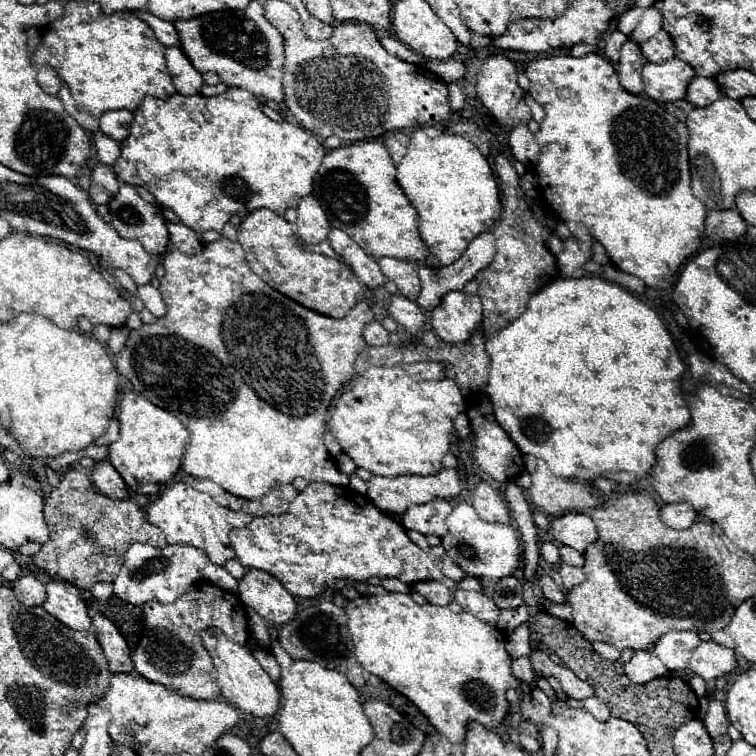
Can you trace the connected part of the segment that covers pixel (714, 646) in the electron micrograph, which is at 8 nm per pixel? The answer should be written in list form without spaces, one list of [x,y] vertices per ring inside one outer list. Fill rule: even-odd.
[[[715,640],[701,642],[689,662],[689,670],[693,674],[699,674],[703,680],[713,680],[713,678],[725,676],[735,666],[737,666],[735,652],[727,646],[717,644]]]

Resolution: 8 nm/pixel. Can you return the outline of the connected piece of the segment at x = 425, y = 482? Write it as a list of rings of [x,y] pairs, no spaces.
[[[443,468],[433,476],[397,476],[397,478],[371,476],[371,480],[367,482],[367,494],[373,500],[373,504],[383,512],[403,514],[413,504],[431,502],[435,498],[447,498],[447,500],[457,498],[461,494],[461,480],[459,480],[459,472],[451,468]]]

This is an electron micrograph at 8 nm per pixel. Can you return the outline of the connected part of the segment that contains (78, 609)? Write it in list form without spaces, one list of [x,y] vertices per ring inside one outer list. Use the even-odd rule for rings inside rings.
[[[52,580],[47,583],[47,602],[43,608],[73,630],[91,628],[91,618],[87,614],[85,602],[81,600],[79,588],[69,582]]]

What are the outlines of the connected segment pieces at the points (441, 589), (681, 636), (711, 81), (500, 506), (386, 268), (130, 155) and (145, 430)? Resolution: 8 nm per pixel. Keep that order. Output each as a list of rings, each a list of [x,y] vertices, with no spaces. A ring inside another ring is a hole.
[[[431,580],[429,582],[417,582],[413,586],[413,590],[423,594],[431,604],[437,604],[437,606],[447,606],[453,600],[451,590],[443,582],[431,582]]]
[[[669,632],[657,640],[653,652],[671,674],[687,672],[687,662],[699,642],[697,632]]]
[[[695,76],[687,86],[687,100],[693,106],[709,106],[717,98],[721,98],[721,92],[715,88],[715,78]]]
[[[477,482],[473,490],[473,506],[485,522],[499,522],[499,524],[511,522],[511,512],[505,506],[503,498],[487,482]]]
[[[383,256],[383,258],[379,258],[379,266],[381,266],[383,274],[389,280],[393,280],[409,300],[419,298],[419,278],[417,278],[417,268],[413,262]]]
[[[229,86],[227,92],[223,92],[223,94],[219,94],[219,96],[211,96],[211,98],[201,96],[201,94],[185,96],[185,94],[177,94],[177,92],[171,94],[167,100],[147,96],[147,98],[143,100],[141,108],[135,110],[135,118],[133,118],[133,124],[131,124],[131,132],[129,132],[129,136],[127,136],[127,140],[125,140],[125,146],[121,144],[121,156],[119,156],[117,164],[113,166],[113,170],[115,170],[115,174],[117,174],[123,182],[127,182],[127,184],[131,184],[131,186],[135,186],[135,188],[145,188],[145,190],[149,190],[149,192],[157,198],[157,202],[159,202],[161,206],[171,208],[171,210],[181,218],[183,224],[187,224],[189,228],[193,228],[195,232],[201,234],[201,232],[205,232],[205,230],[221,230],[221,228],[229,222],[229,218],[231,218],[233,214],[247,216],[249,212],[253,212],[253,210],[257,210],[257,208],[267,208],[267,210],[283,216],[287,208],[295,208],[295,206],[297,206],[297,202],[299,202],[301,196],[305,196],[305,194],[311,192],[313,176],[315,176],[317,170],[321,168],[321,160],[323,160],[325,152],[327,152],[327,148],[325,148],[325,144],[323,144],[323,138],[319,138],[315,132],[309,132],[307,128],[303,128],[303,126],[299,126],[299,124],[275,122],[275,120],[267,118],[267,116],[261,112],[261,108],[259,108],[259,96],[255,96],[253,92],[249,92],[249,90],[245,90],[245,88]]]
[[[127,392],[119,402],[119,440],[109,446],[109,462],[123,476],[125,484],[137,494],[153,494],[157,486],[173,480],[181,468],[189,444],[187,428],[167,410],[147,402],[135,392]]]

